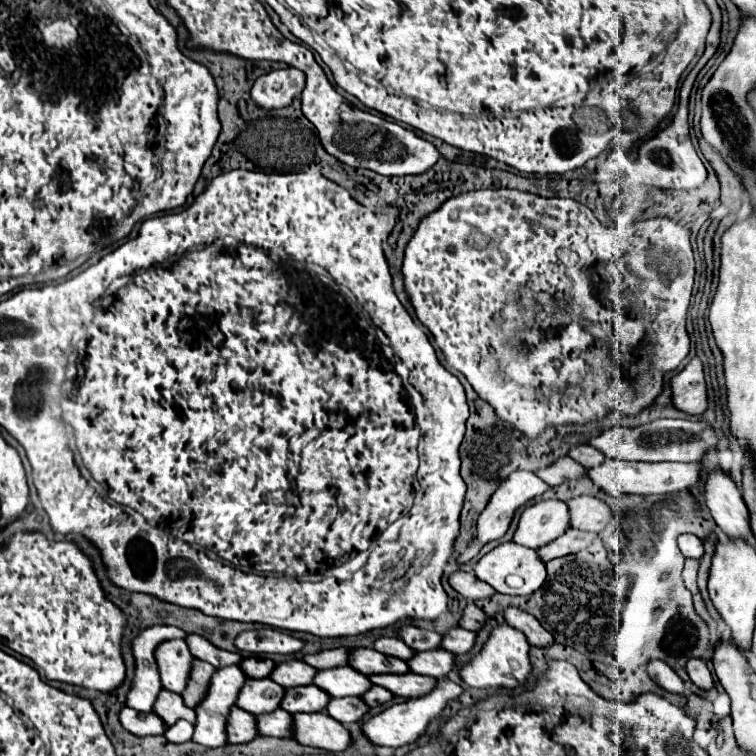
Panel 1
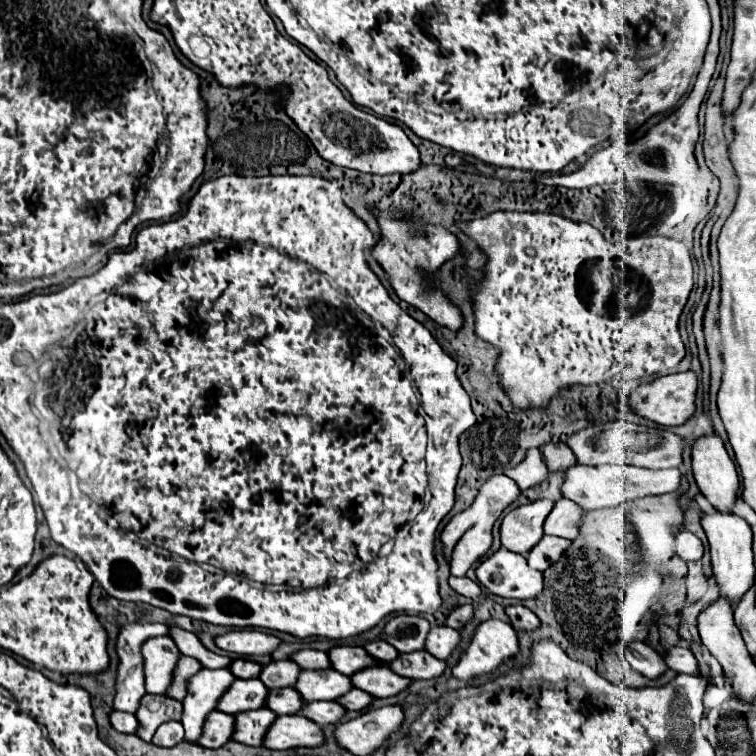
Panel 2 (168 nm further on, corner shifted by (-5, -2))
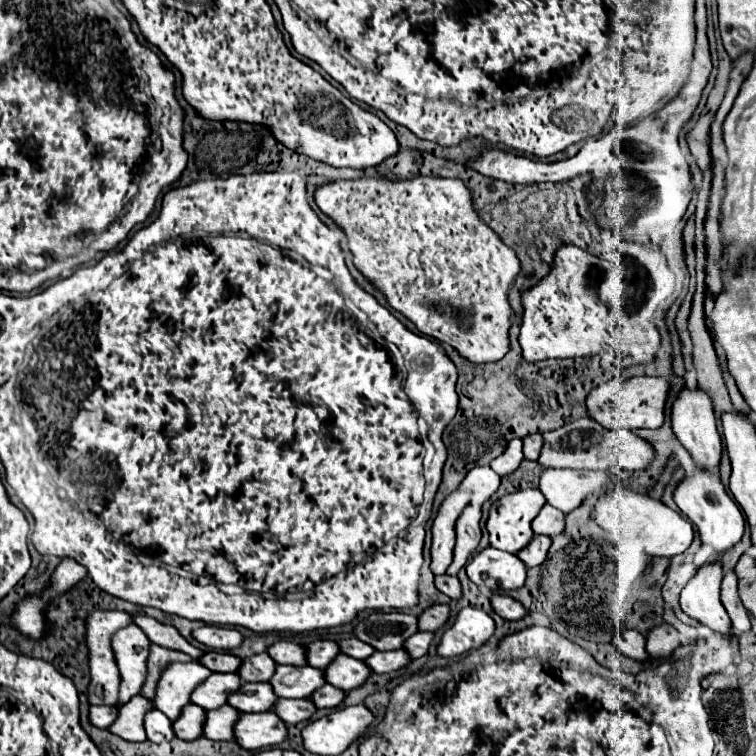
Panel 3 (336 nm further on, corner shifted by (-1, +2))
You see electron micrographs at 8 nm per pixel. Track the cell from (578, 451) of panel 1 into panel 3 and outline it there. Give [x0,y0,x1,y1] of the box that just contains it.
[523,434,543,460]

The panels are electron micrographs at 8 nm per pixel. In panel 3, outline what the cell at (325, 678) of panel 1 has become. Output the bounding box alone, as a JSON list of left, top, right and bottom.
[269,666,325,698]

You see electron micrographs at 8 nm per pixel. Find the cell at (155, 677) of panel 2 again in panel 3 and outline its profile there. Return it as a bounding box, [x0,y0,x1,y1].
[113,624,149,704]

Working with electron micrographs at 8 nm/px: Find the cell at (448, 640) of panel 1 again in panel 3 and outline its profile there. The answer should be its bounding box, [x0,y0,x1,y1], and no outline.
[403,632,433,660]

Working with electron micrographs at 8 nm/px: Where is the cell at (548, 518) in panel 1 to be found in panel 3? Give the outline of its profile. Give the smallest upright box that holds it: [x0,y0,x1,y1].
[487,488,545,554]

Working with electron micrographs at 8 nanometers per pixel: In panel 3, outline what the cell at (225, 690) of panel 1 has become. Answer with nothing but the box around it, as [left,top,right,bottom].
[153,662,211,720]

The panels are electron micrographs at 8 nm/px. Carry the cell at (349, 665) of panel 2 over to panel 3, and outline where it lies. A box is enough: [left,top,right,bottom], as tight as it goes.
[305,640,339,668]

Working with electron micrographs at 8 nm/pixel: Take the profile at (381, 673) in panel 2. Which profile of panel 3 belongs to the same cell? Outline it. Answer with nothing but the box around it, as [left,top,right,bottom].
[325,654,371,692]

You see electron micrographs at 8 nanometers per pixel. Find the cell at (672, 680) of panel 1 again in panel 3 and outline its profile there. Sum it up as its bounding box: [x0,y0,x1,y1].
[613,630,647,660]

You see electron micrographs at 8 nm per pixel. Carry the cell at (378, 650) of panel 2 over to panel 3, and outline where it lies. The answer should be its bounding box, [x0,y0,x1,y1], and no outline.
[337,636,373,660]

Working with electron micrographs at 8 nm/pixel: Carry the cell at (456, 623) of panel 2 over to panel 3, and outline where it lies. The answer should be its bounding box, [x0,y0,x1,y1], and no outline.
[417,604,449,632]

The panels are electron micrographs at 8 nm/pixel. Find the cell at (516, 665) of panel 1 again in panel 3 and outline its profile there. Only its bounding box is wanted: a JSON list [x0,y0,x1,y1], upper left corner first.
[437,608,495,658]

